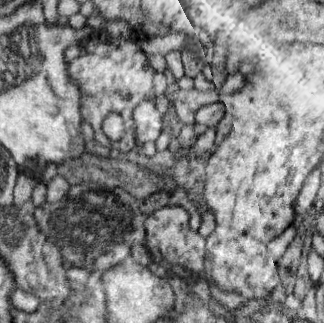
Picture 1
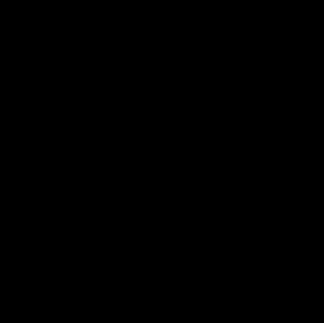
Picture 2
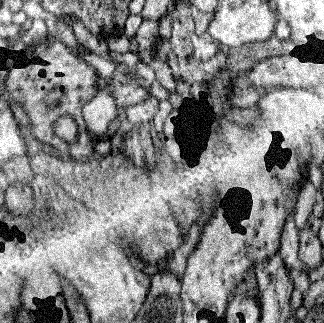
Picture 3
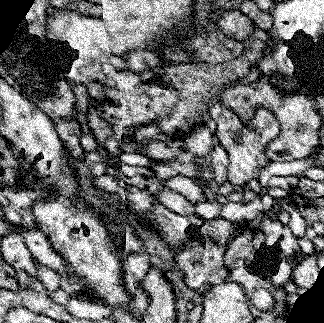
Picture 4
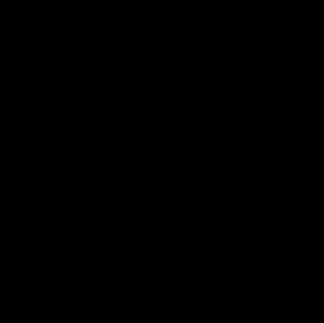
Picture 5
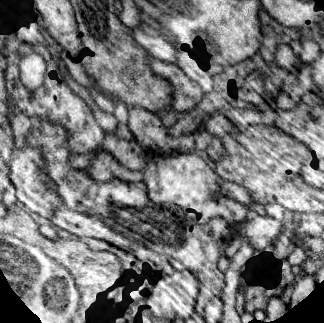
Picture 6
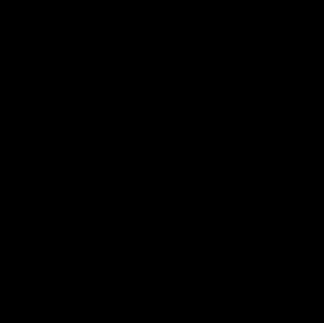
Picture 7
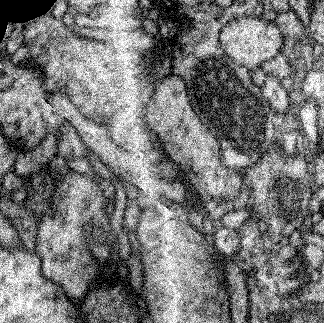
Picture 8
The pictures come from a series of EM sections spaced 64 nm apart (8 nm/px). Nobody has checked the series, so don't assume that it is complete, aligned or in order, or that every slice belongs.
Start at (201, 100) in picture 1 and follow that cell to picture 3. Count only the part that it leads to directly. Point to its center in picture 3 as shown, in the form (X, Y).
(127, 94)

